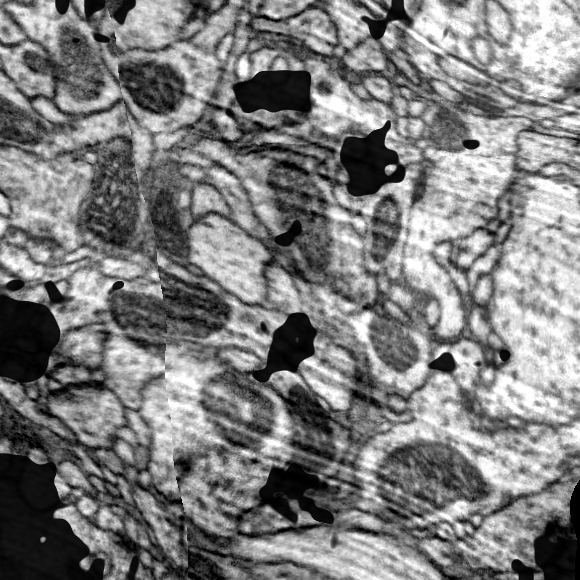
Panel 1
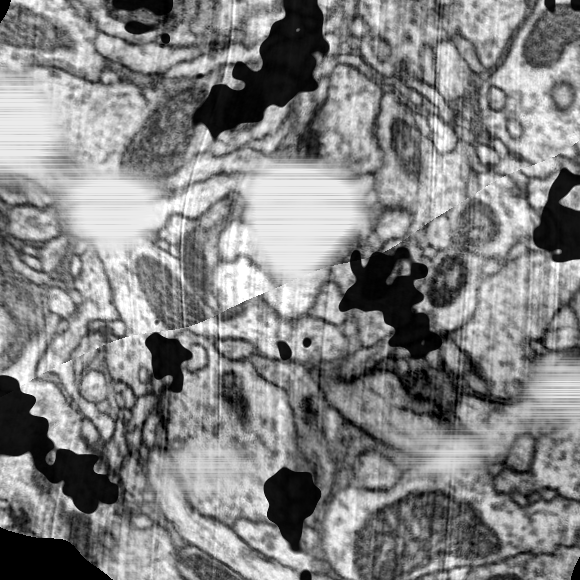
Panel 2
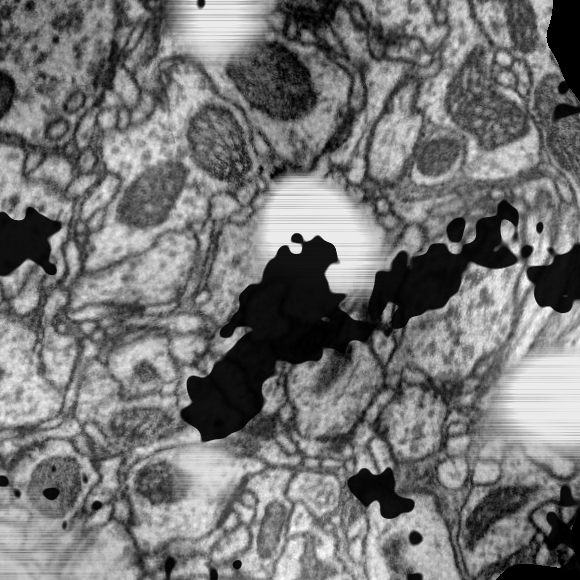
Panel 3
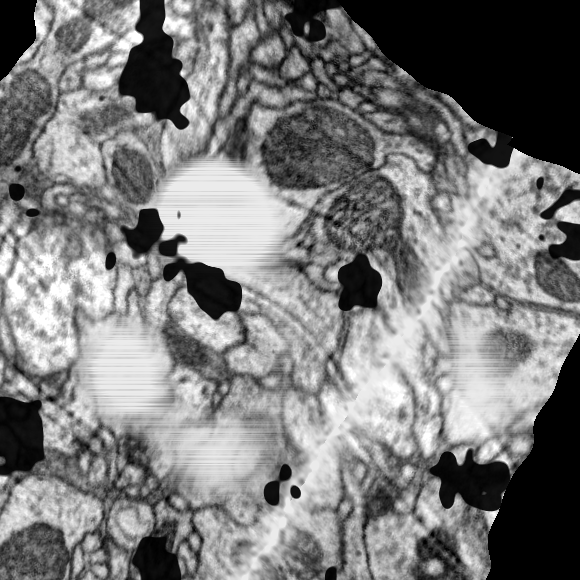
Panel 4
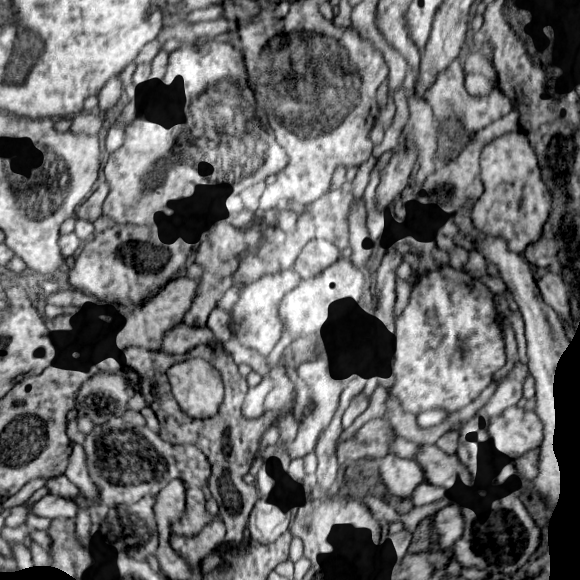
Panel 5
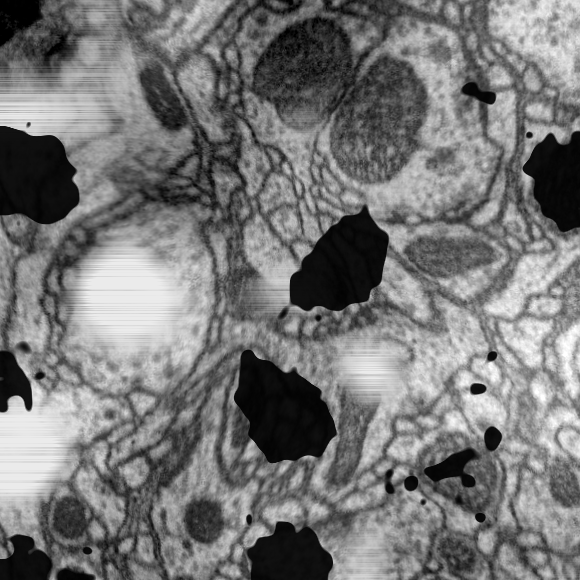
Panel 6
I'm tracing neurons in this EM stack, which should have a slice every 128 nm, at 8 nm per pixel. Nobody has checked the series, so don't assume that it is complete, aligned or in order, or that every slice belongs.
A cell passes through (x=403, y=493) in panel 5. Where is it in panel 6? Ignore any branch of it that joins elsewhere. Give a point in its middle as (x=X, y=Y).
(x=135, y=473)

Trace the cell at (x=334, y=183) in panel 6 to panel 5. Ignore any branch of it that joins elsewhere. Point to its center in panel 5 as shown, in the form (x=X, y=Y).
(x=251, y=199)

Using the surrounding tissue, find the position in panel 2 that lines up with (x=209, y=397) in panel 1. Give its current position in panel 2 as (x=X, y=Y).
(x=219, y=382)

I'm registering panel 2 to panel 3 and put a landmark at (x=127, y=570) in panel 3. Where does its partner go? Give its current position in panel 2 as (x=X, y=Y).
(x=21, y=51)

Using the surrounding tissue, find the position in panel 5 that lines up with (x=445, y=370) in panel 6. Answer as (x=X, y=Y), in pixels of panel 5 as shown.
(x=143, y=377)

